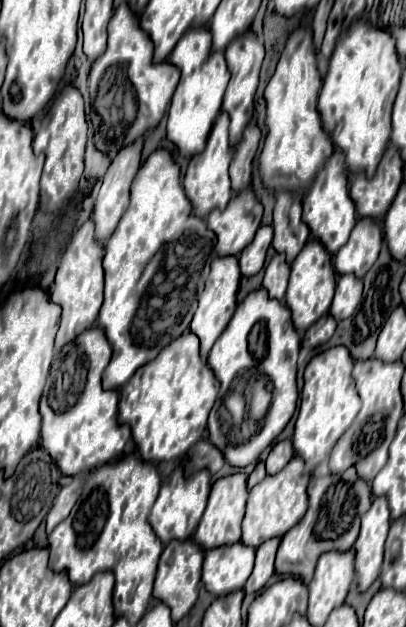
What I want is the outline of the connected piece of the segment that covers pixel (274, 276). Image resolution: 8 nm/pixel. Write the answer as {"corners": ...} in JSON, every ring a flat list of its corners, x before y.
{"corners":[[275,254,269,266,265,268,263,276,263,288,269,292,271,298,277,298,279,302,285,300,285,290,289,284,289,264,285,262,283,254]]}

